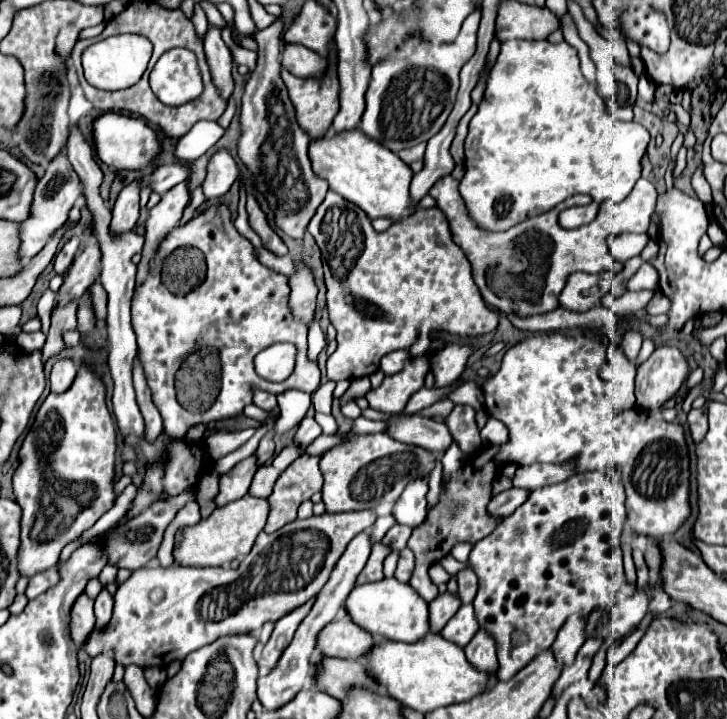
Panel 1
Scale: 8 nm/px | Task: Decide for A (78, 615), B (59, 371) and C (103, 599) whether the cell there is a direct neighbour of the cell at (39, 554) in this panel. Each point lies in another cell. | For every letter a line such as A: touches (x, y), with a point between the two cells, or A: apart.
A: apart
B: touches (68, 386)
C: apart

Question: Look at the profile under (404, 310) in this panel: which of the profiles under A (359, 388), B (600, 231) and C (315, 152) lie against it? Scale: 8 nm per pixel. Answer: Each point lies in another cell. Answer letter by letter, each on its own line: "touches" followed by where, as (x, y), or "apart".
A: touches (359, 377)
B: touches (464, 253)
C: touches (351, 202)

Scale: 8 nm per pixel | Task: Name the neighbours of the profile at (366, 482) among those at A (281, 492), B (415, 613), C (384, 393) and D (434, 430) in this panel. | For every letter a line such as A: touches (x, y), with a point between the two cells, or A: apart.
A: touches (321, 472)
B: apart
C: apart
D: touches (407, 444)

